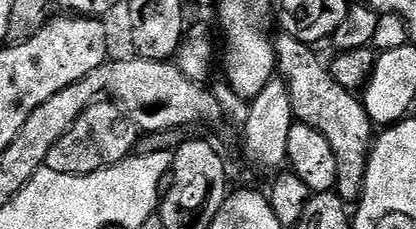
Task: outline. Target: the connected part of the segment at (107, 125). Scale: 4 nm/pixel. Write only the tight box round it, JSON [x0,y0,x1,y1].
[44,102,138,176]

